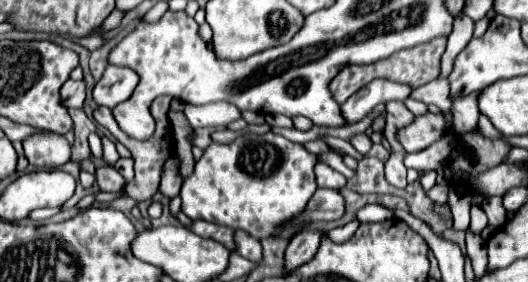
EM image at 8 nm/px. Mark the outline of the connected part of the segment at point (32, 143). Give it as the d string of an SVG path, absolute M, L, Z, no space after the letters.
M36 132L22 142L22 148L36 168L60 168L70 160L70 142L56 132Z

